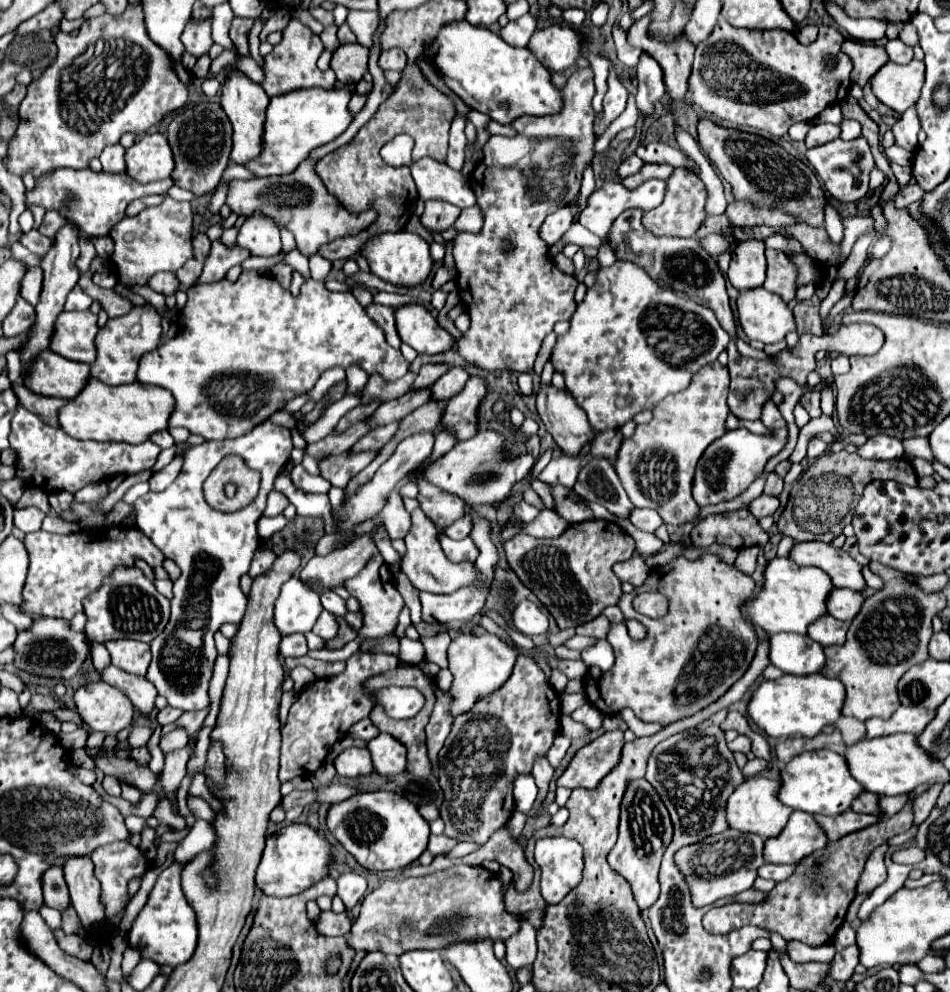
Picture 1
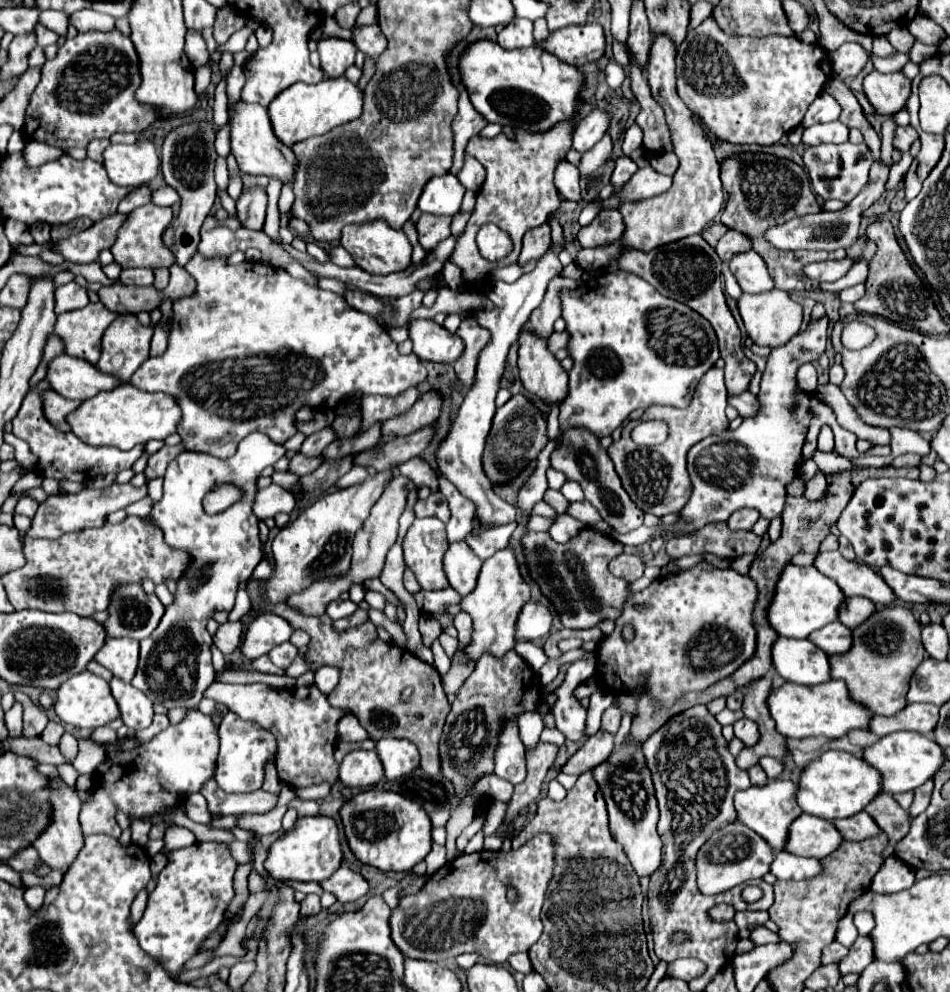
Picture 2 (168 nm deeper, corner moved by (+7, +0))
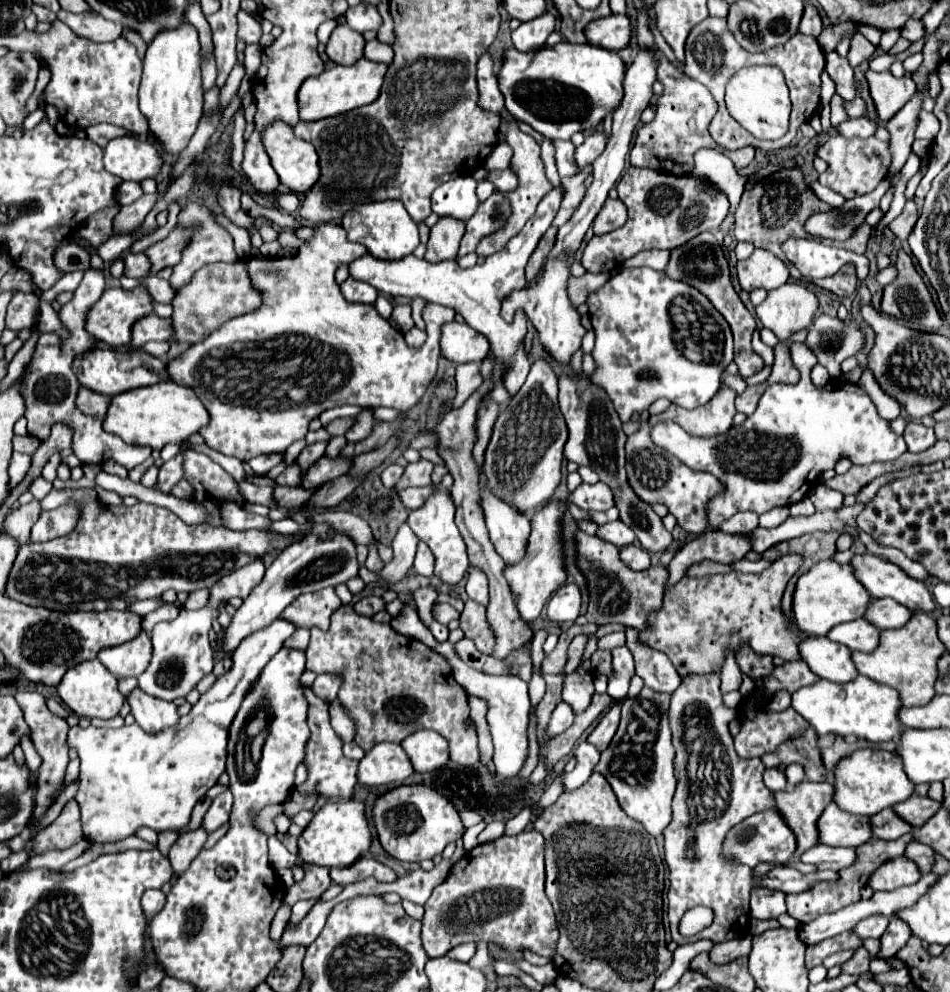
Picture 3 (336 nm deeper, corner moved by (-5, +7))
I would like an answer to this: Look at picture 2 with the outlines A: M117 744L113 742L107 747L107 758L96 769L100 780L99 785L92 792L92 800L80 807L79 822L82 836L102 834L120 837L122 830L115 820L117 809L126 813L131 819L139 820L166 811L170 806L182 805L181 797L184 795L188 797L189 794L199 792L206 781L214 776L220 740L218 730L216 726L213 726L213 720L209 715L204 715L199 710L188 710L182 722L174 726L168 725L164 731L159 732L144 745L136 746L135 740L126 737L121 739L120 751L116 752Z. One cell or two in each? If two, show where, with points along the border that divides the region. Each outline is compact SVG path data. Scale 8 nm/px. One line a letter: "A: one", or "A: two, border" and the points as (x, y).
A: one

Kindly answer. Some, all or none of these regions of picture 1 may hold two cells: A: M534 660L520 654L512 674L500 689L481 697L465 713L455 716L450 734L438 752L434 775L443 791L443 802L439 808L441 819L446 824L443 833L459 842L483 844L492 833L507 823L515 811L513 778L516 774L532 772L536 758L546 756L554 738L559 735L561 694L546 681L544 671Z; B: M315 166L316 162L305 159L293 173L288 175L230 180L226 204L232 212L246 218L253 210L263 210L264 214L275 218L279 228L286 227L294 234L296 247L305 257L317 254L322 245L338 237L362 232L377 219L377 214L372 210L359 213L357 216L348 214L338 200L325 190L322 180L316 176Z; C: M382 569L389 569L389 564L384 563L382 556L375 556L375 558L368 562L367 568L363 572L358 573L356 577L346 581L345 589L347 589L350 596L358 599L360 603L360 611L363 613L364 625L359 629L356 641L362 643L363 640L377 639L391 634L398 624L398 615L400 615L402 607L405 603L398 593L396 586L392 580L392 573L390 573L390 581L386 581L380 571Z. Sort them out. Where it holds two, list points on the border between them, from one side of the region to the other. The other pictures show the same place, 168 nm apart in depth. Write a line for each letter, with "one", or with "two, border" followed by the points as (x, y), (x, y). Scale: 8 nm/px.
A: one
B: one
C: one

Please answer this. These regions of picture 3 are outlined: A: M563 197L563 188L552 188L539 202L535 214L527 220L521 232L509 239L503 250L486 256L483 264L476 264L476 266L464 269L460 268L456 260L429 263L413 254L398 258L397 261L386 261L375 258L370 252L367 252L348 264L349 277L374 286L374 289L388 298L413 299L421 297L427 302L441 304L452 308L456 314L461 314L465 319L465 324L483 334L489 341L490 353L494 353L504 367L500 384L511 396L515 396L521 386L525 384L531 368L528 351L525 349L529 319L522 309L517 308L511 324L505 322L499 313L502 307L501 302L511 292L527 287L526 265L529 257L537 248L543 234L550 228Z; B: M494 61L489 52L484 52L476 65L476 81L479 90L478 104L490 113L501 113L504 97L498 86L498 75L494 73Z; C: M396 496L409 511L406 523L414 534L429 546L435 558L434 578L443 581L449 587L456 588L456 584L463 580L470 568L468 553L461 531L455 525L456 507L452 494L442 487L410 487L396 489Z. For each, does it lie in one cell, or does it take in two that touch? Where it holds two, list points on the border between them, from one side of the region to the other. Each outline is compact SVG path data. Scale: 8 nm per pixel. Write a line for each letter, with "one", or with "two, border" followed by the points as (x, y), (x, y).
A: one
B: one
C: two, border (433, 488), (424, 502), (410, 511)

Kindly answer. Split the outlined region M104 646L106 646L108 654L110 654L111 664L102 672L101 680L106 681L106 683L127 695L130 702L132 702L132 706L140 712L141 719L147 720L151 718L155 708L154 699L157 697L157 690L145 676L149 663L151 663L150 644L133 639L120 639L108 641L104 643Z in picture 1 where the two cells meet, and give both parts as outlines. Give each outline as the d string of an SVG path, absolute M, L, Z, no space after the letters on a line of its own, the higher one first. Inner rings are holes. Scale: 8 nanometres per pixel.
M133 639L112 640L104 643L111 657L111 665L126 673L145 676L151 663L149 643Z
M109 665L101 674L103 681L116 687L121 693L128 696L132 706L140 713L141 719L151 718L155 708L154 699L157 697L157 690L146 676L137 676L118 669L115 665Z

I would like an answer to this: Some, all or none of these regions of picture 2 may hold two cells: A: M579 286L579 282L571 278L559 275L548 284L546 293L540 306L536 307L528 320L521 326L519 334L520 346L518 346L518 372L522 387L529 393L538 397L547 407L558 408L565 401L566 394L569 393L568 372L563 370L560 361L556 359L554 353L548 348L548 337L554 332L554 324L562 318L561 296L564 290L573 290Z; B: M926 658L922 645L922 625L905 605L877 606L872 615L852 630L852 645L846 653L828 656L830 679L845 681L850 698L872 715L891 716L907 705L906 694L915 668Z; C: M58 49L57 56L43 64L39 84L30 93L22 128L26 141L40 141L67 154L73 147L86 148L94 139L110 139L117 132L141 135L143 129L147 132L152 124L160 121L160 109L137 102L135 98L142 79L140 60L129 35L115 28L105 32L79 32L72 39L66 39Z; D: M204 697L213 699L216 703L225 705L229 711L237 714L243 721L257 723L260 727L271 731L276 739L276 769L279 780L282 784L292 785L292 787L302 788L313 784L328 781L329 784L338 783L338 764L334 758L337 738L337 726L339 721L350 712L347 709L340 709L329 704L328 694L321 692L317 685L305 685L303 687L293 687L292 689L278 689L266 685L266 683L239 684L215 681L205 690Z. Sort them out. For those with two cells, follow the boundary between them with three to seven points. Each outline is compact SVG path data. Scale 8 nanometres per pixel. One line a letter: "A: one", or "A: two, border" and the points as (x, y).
A: two, border (521, 331), (529, 330), (538, 337), (546, 339)
B: one
C: one
D: one

